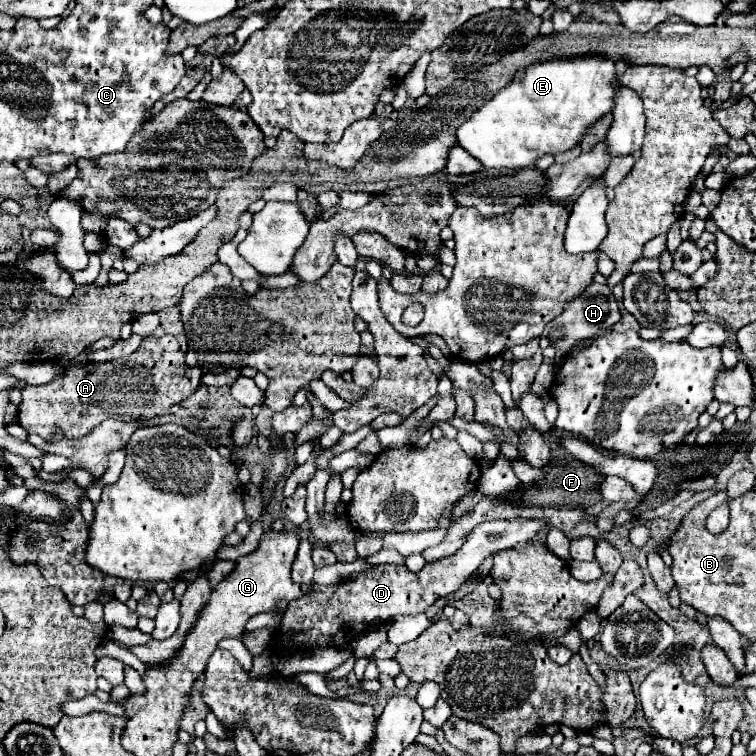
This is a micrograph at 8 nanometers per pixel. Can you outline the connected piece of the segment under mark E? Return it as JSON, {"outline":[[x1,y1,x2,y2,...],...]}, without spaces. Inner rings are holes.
{"outline":[[596,55,530,65,460,125,458,143,486,169,506,171,534,167,546,153,570,151,580,145,594,121,612,111,616,95,612,69,612,61]]}

